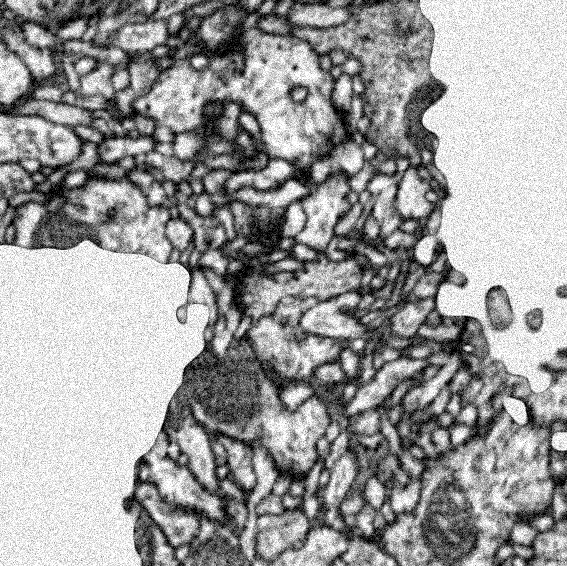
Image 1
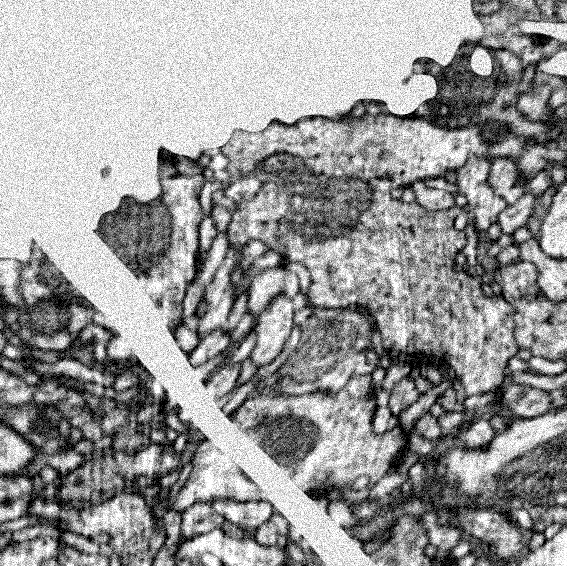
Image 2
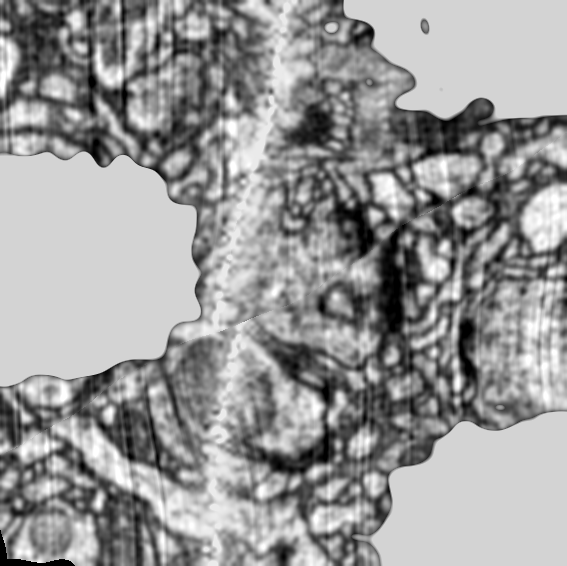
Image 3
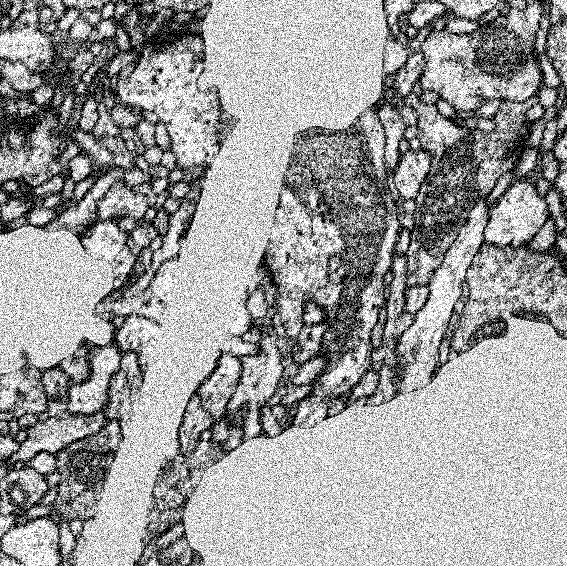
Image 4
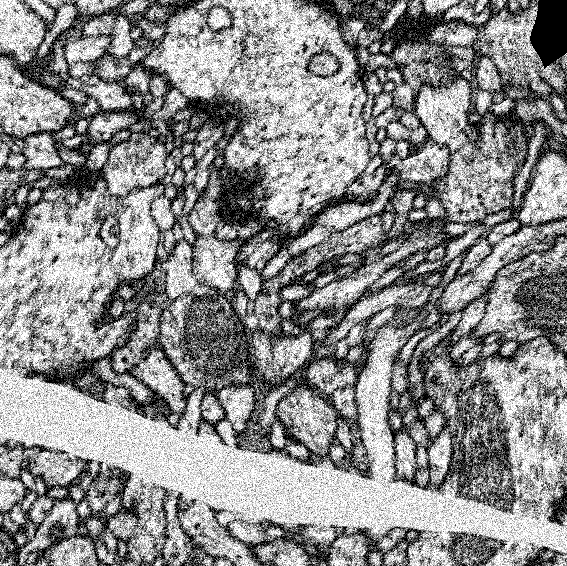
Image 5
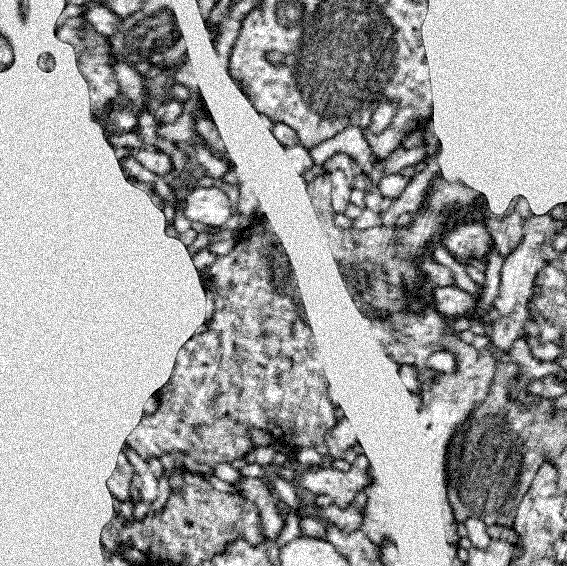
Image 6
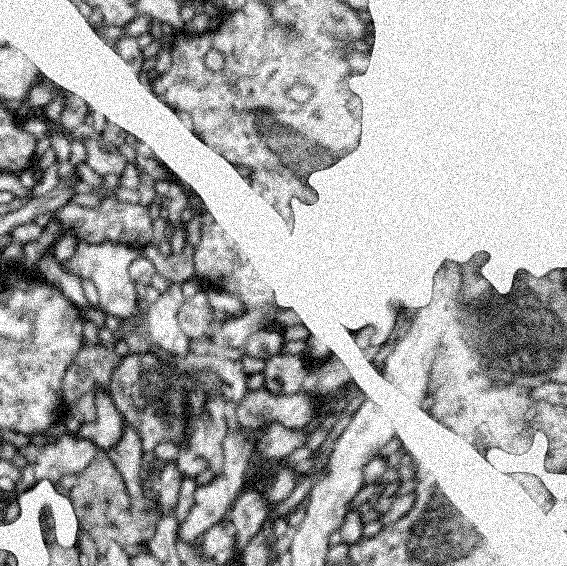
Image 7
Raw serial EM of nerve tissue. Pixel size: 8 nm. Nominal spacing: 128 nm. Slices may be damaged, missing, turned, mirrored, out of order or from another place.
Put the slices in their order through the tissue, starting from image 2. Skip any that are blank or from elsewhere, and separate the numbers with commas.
2, 6, 3, 1, 5, 7, 4

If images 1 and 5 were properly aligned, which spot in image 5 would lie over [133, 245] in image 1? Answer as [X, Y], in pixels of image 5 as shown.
[132, 218]

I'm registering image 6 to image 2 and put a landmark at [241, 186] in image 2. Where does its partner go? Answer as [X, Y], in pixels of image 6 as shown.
[346, 195]

